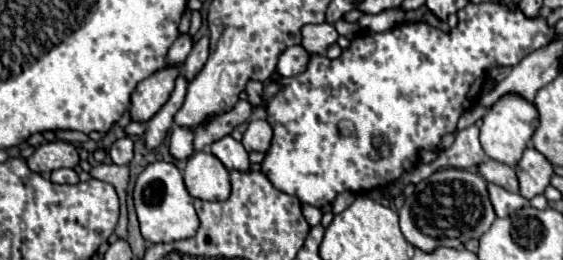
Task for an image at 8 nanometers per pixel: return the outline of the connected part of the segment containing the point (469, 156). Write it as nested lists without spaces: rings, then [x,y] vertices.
[[[469,126],[461,132],[455,134],[455,142],[439,154],[439,158],[431,164],[435,164],[435,168],[471,168],[477,166],[485,160],[485,152],[479,144],[479,128],[477,126]]]

